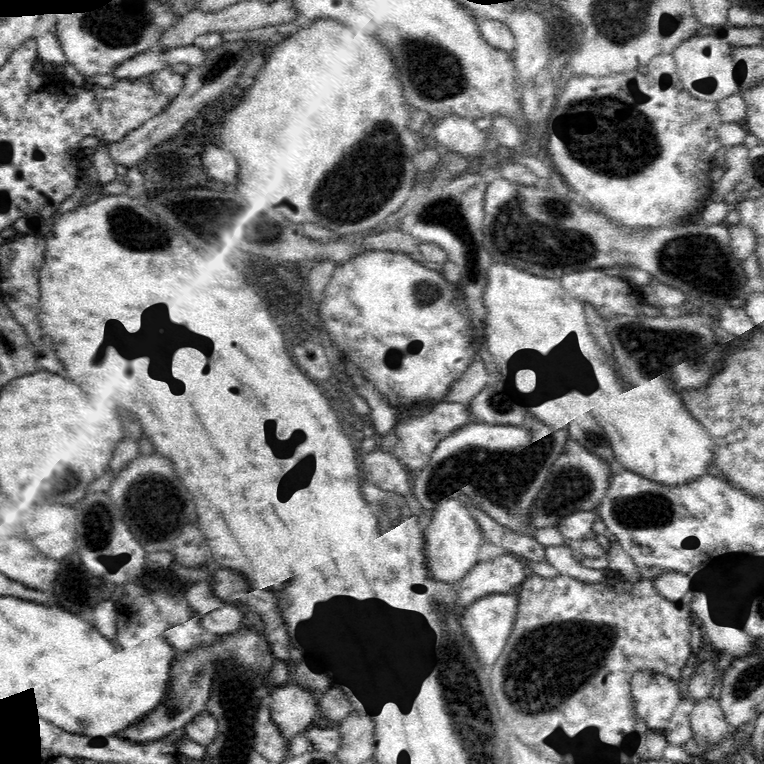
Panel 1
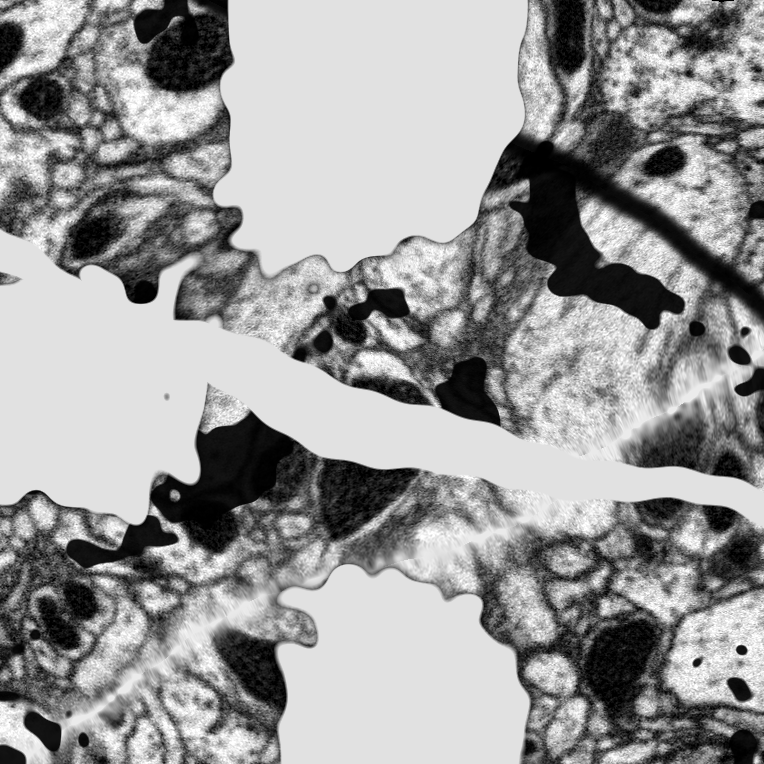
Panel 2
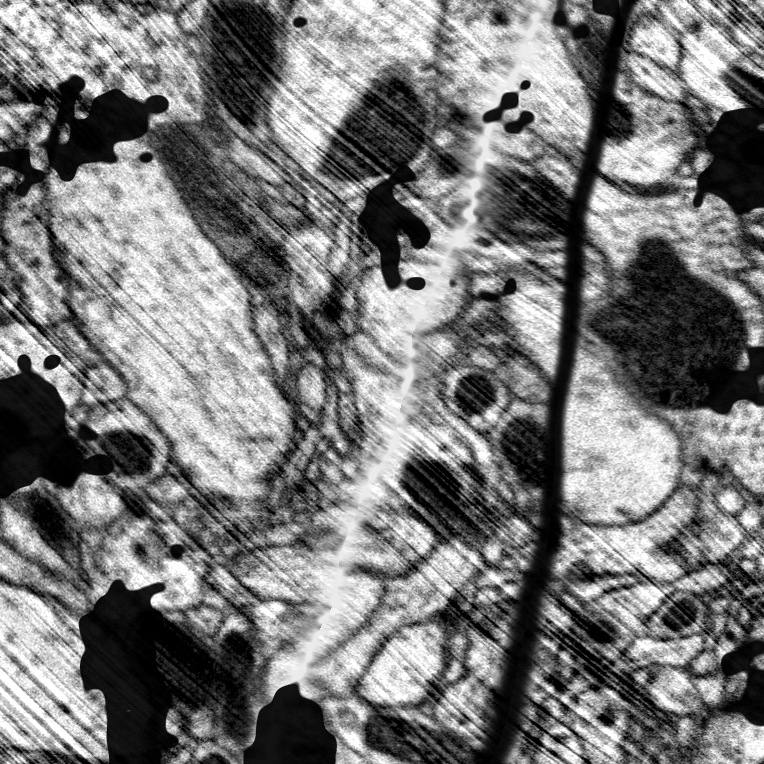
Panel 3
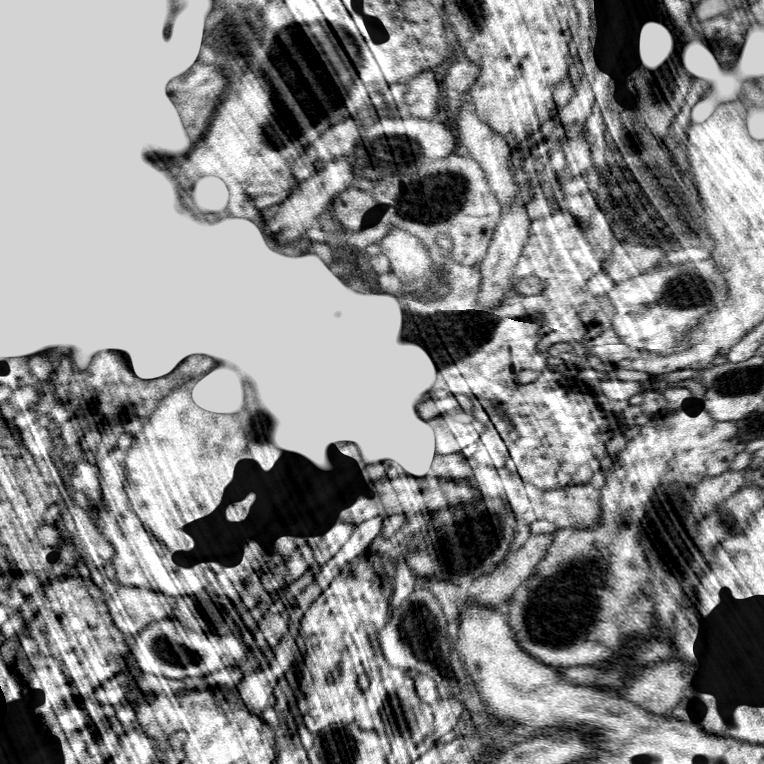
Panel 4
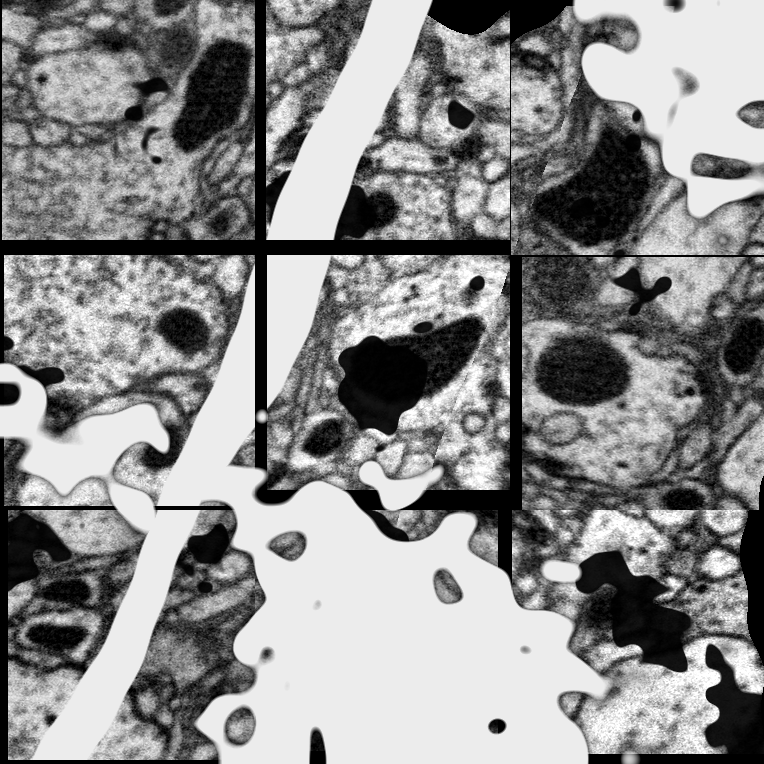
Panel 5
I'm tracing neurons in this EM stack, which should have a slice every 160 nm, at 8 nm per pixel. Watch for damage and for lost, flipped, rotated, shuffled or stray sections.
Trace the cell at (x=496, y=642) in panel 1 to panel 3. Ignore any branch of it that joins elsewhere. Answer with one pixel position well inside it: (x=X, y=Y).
(x=403, y=672)

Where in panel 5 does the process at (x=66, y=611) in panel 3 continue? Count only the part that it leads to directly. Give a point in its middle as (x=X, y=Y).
(x=639, y=731)

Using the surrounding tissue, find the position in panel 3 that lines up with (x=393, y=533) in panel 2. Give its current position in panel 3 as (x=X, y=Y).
(x=438, y=549)

